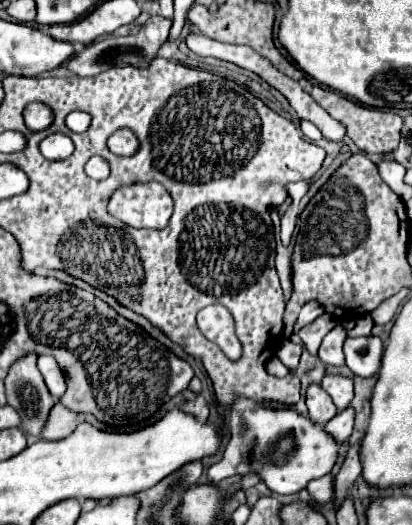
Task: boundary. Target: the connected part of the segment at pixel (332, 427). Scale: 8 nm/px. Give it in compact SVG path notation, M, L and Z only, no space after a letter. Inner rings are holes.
M348 407L342 413L338 413L330 423L326 423L322 429L330 433L336 443L344 443L352 433L352 425L354 425L354 409Z

